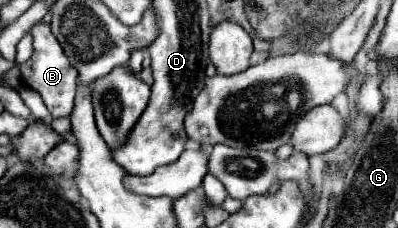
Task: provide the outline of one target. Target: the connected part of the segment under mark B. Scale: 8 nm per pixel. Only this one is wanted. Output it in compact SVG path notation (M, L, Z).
M37 23L31 29L31 35L33 35L35 51L33 51L33 57L21 65L23 85L35 89L41 95L41 99L47 105L53 119L69 117L73 111L73 99L77 93L77 69L73 69L73 65L69 63L69 57L63 53L63 49L57 43L57 39L53 37L49 25Z

